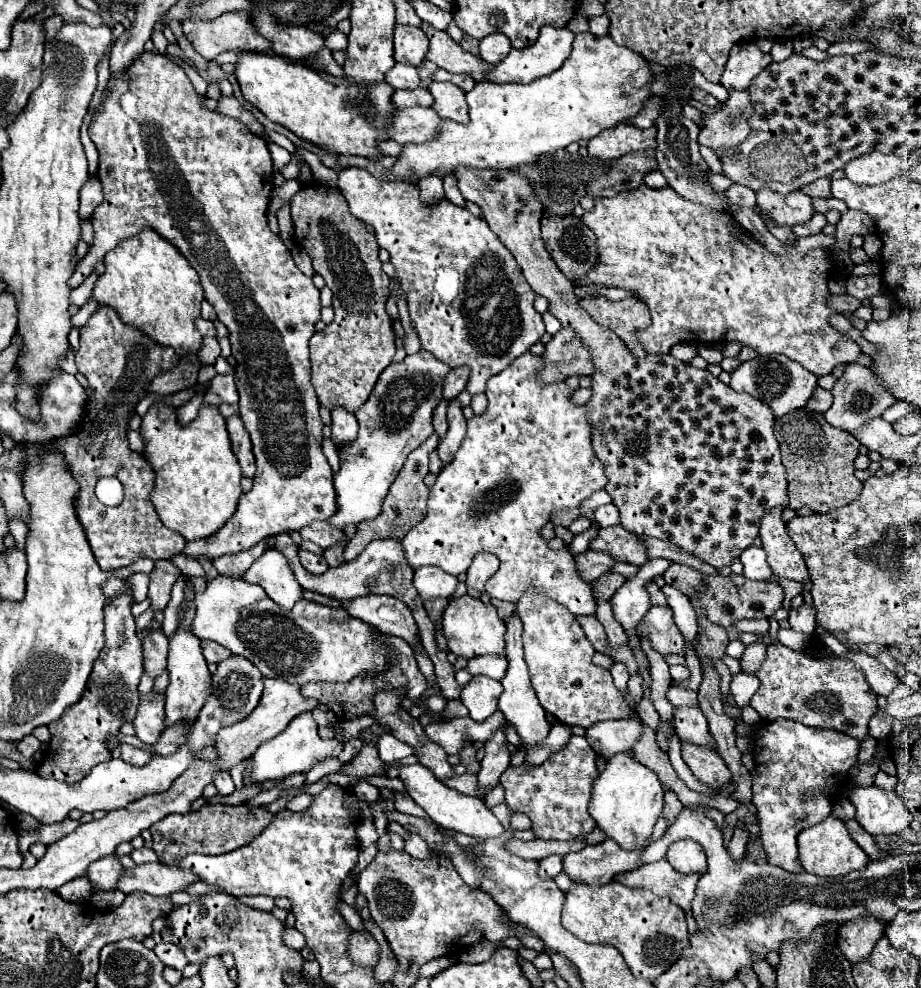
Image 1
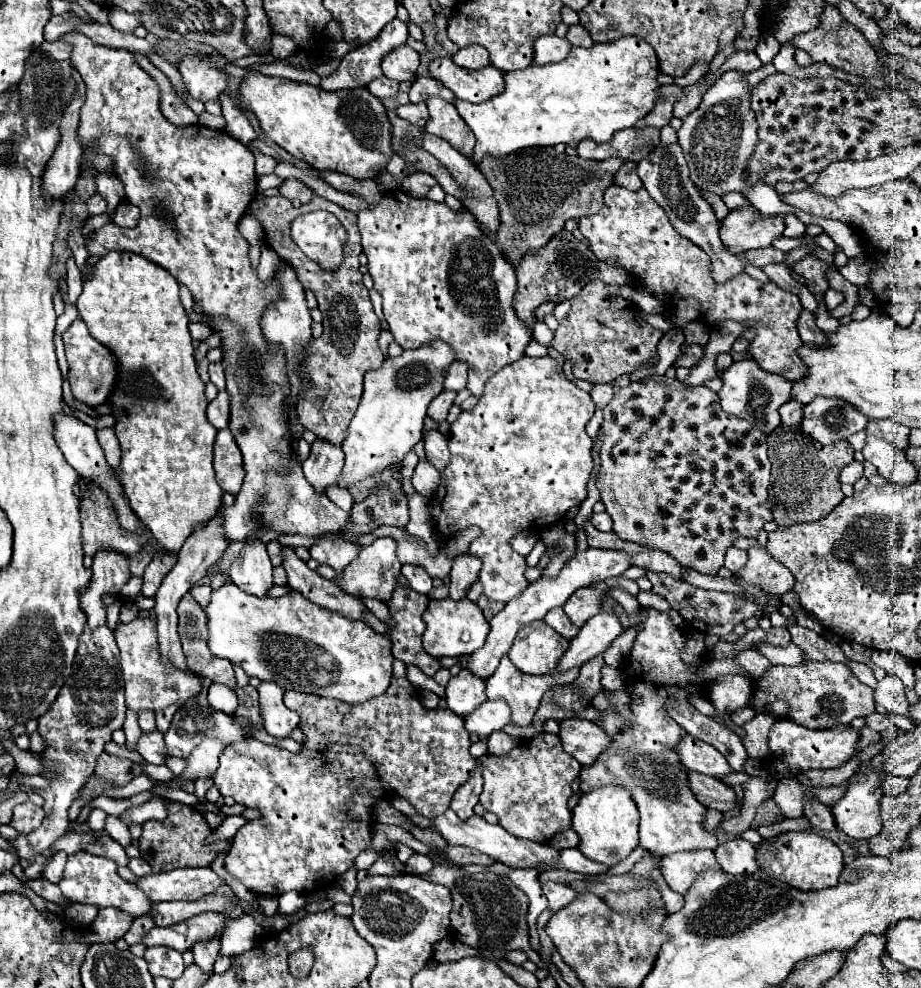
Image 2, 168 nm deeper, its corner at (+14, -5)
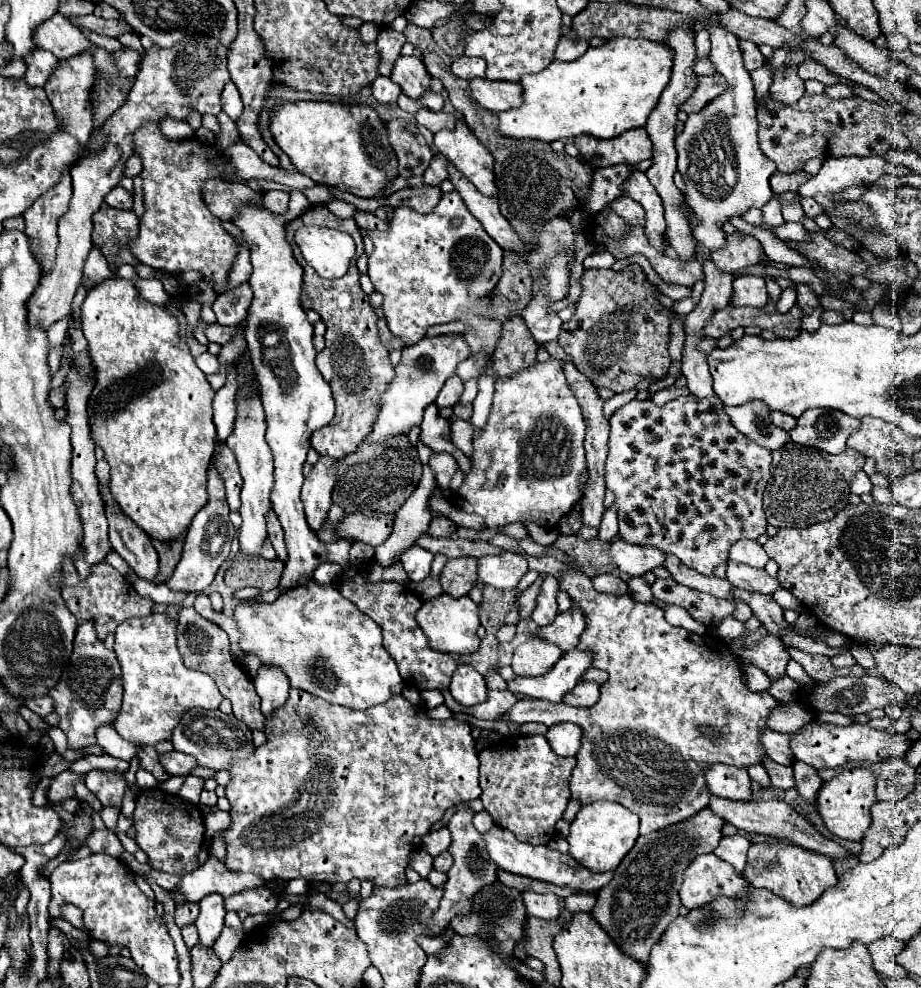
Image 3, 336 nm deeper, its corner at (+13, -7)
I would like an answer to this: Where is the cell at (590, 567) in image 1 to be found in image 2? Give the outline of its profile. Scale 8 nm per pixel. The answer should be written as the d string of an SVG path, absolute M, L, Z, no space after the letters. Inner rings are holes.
M586 549L578 555L574 555L566 565L564 569L560 571L560 575L556 579L538 579L534 583L530 583L526 587L526 593L522 593L522 597L516 597L514 601L510 601L510 605L506 605L492 621L490 621L490 633L486 637L486 643L482 649L478 649L476 653L470 655L468 659L468 669L478 677L482 679L488 679L502 655L508 653L518 629L522 629L524 625L530 625L532 621L538 621L542 619L550 609L554 607L562 607L566 603L566 599L580 587L588 587L590 583L596 583L596 581L604 581L608 577L616 577L620 573L624 573L628 567L632 567L632 561L630 557L624 553L624 551L608 551L608 549Z

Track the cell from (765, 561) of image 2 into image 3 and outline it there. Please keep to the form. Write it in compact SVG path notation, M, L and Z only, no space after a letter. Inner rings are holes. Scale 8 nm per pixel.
M727 563L727 581L735 587L743 587L745 591L757 591L757 593L775 593L781 589L781 583L777 577L767 575L765 569L755 569L741 563Z

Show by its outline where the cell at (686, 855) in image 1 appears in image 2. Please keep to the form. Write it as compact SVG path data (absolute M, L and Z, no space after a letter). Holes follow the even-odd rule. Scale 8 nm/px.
M710 849L682 851L662 857L662 875L672 891L686 895L696 877L704 871L722 871Z

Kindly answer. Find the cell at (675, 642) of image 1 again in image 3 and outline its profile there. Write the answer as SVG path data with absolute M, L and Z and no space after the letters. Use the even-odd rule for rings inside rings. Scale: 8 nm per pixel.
M569 571L559 583L563 591L571 595L573 605L585 611L587 627L581 635L581 647L595 653L593 667L605 669L609 673L607 683L603 683L601 699L587 709L575 709L565 703L545 703L545 701L517 701L511 705L499 721L511 721L517 725L535 721L547 727L571 721L583 727L583 743L577 753L577 767L571 775L571 797L579 799L583 805L609 799L617 801L641 819L641 835L663 831L685 819L691 819L701 809L709 805L711 793L703 779L703 767L707 763L729 763L737 767L749 767L761 763L765 749L759 743L759 733L765 729L767 715L779 705L775 697L767 691L753 693L741 679L741 665L731 659L727 643L721 639L711 641L709 637L699 637L687 629L673 627L665 621L663 611L655 605L637 603L631 595L605 595L597 593L591 579L581 571ZM705 727L721 731L721 739L713 741Z

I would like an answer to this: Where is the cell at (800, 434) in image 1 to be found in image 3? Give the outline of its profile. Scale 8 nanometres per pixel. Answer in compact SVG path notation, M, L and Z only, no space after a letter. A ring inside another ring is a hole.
M789 439L783 447L773 451L771 479L765 489L765 515L769 525L777 529L809 527L831 519L849 503L849 481L857 471L861 471L863 463L865 457L853 449L831 455Z

